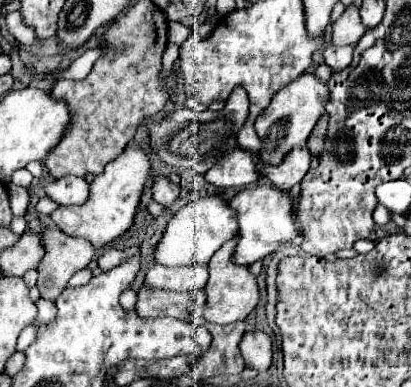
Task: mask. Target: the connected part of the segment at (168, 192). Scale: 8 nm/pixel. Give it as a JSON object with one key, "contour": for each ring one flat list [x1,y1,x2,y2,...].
{"contour":[[155,177,153,199,157,203,161,203,163,207,171,207,179,199,179,193,181,193,179,185,173,185,167,177]]}

